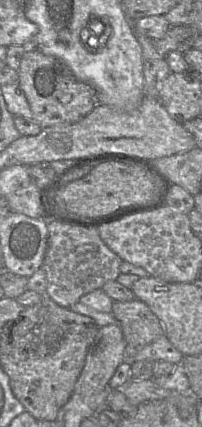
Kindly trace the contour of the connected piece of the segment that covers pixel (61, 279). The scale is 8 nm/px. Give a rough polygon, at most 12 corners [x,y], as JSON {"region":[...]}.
{"region":[[48,221],[45,295],[70,308],[121,274],[98,228]]}

